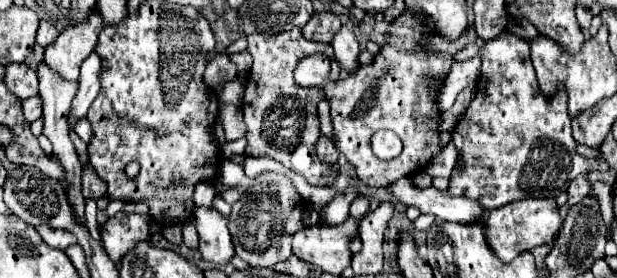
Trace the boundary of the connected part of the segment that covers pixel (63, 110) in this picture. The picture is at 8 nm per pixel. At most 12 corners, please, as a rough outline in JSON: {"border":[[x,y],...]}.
{"border":[[39,66],[43,134],[65,170],[67,198],[85,224],[81,164],[69,138],[77,90]]}

